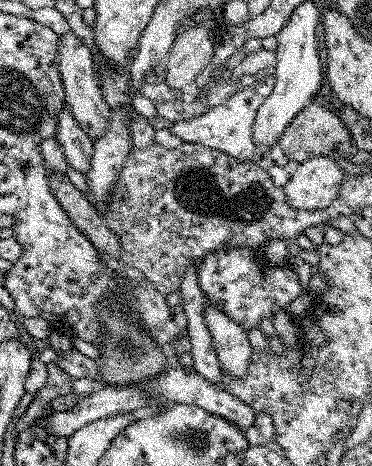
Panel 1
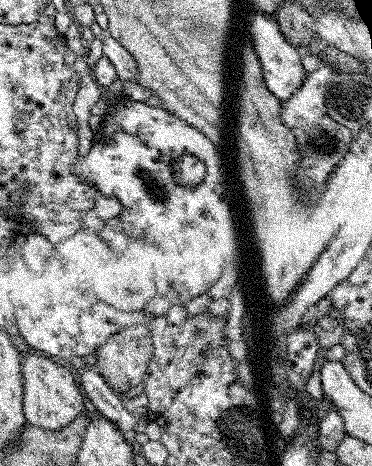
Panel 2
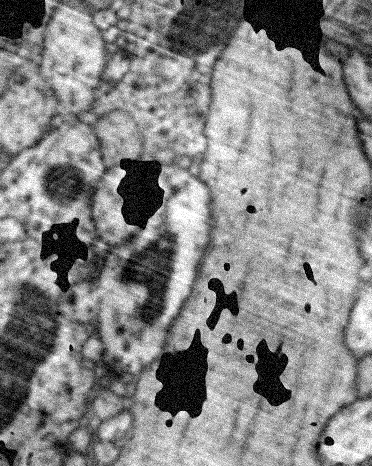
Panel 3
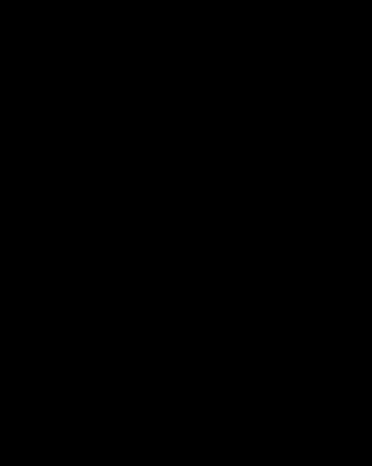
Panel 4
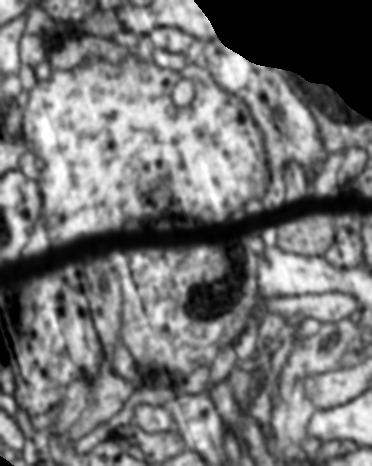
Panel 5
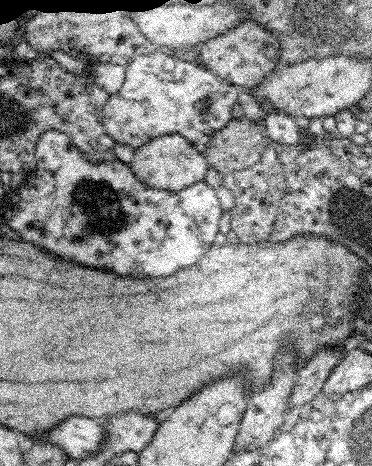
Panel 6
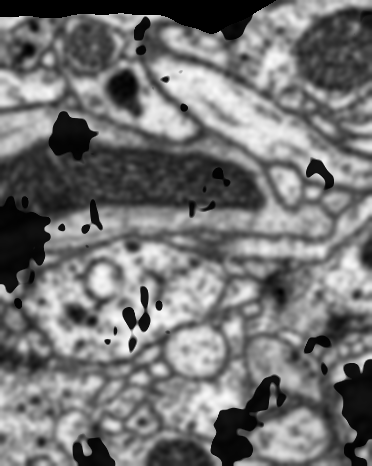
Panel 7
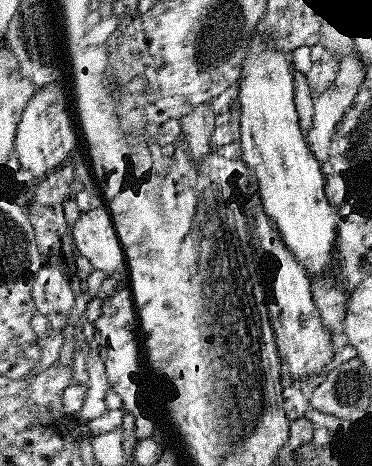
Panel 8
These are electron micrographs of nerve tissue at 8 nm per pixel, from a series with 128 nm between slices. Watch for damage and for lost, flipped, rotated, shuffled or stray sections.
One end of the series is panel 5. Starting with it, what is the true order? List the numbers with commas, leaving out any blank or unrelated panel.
5, 1, 8, 7, 2, 6, 3

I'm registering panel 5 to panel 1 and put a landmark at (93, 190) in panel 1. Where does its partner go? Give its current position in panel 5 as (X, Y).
(146, 394)

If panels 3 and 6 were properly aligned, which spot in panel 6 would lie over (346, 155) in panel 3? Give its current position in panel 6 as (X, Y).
(266, 380)

